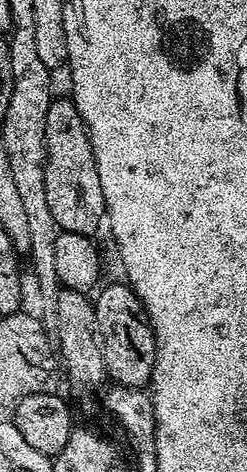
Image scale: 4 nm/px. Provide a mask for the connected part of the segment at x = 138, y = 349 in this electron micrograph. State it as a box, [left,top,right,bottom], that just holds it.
[93,285,155,389]

